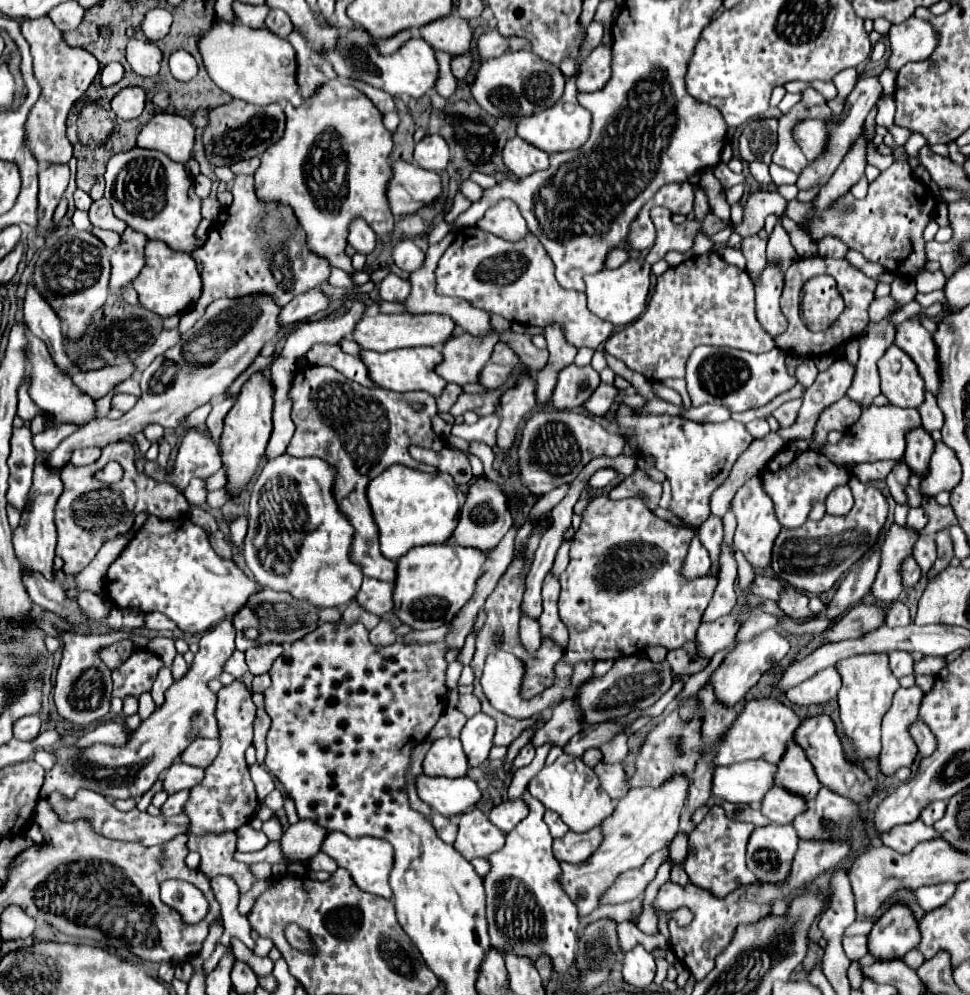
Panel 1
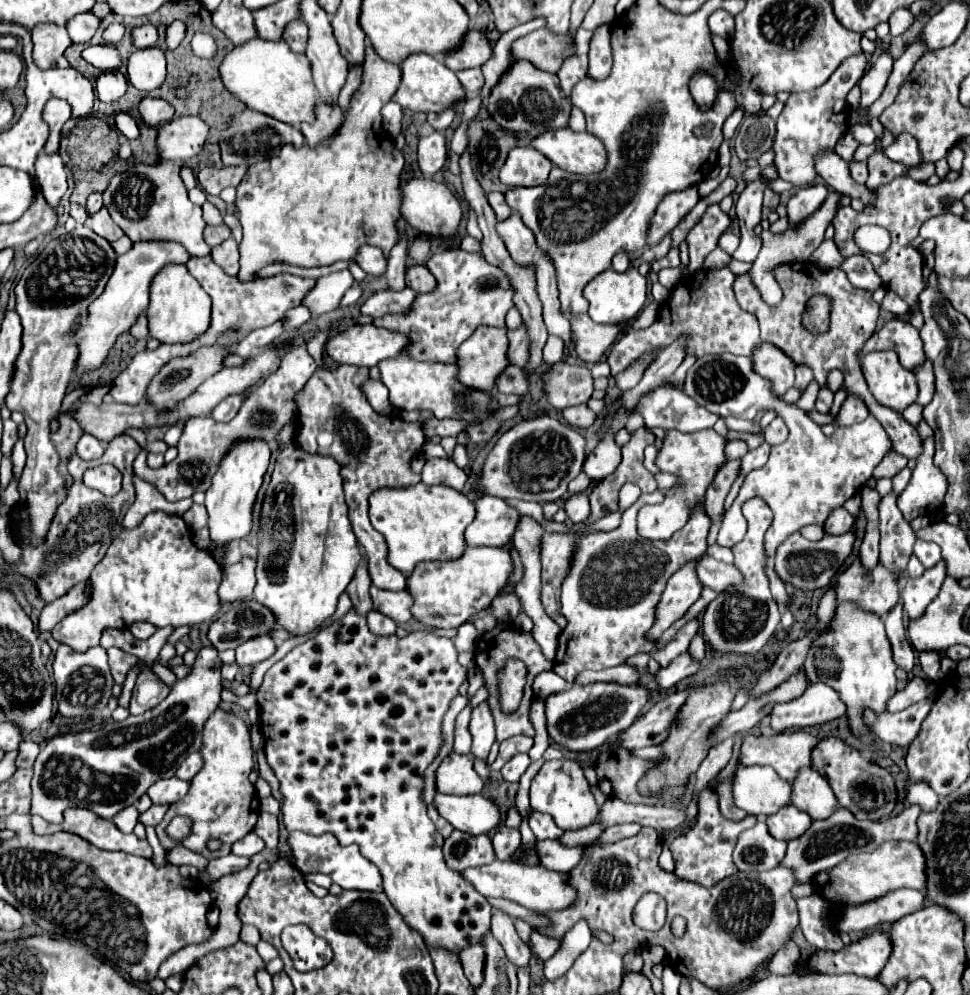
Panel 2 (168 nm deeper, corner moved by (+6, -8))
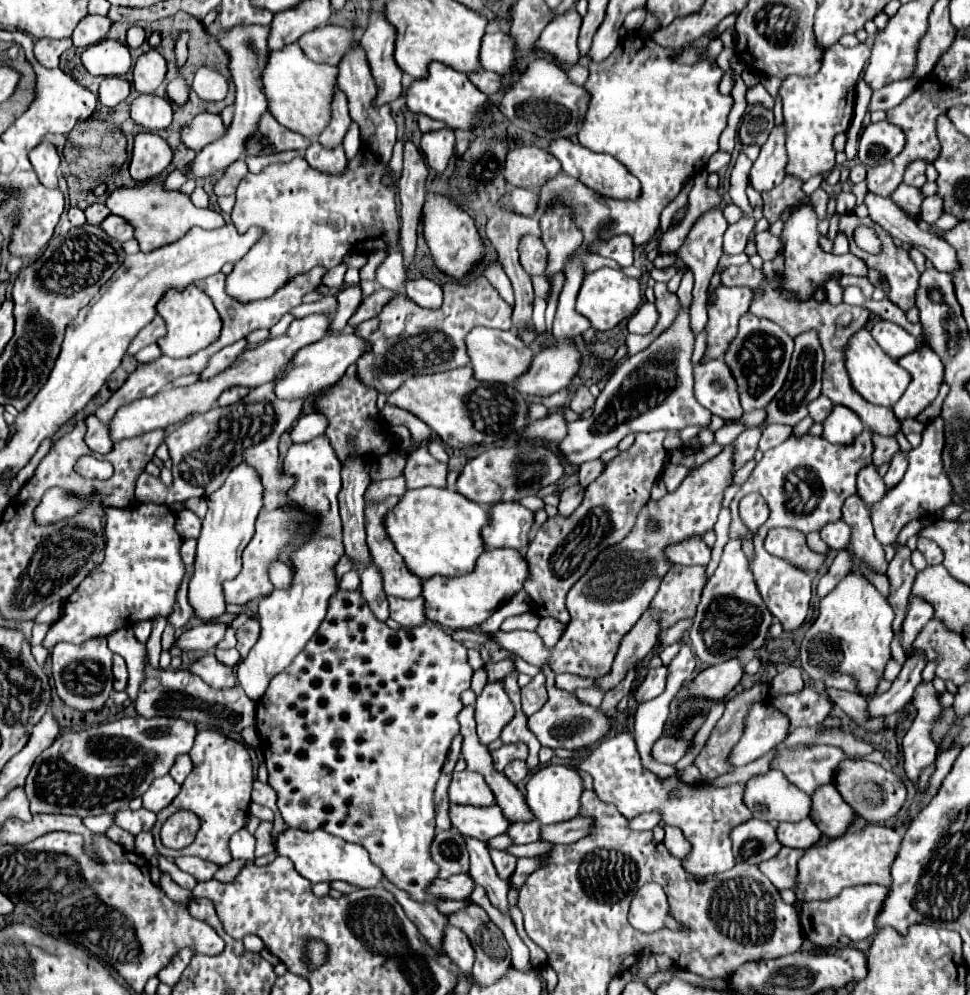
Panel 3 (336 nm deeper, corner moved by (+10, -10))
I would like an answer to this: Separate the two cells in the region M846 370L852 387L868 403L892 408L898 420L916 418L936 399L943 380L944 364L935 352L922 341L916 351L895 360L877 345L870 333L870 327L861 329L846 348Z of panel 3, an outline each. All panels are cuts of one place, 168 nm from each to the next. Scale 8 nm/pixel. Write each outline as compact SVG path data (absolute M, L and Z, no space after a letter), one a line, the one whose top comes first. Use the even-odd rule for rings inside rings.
M870 327L861 329L850 338L846 348L846 370L856 392L868 403L876 406L888 408L895 406L911 381L908 371L877 345L870 333Z
M922 341L916 351L897 360L908 371L911 381L892 411L898 420L916 418L936 399L943 380L944 364Z

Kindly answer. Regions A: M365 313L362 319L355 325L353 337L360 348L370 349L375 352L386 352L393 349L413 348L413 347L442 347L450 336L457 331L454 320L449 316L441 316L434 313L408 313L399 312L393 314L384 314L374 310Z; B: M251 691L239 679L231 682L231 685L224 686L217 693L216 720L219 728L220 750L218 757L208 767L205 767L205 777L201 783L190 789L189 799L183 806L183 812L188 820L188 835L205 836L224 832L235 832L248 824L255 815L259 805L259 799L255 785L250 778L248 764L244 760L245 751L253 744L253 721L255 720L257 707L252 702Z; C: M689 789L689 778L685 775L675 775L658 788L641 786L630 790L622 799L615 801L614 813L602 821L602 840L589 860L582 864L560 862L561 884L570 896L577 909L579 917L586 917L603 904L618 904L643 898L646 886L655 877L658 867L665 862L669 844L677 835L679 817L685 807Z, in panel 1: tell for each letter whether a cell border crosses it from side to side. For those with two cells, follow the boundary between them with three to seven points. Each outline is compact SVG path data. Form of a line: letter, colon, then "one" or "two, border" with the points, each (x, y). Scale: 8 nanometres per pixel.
A: one
B: one
C: two, border (668, 846), (664, 845), (656, 850), (638, 867), (623, 872), (602, 895), (602, 902)

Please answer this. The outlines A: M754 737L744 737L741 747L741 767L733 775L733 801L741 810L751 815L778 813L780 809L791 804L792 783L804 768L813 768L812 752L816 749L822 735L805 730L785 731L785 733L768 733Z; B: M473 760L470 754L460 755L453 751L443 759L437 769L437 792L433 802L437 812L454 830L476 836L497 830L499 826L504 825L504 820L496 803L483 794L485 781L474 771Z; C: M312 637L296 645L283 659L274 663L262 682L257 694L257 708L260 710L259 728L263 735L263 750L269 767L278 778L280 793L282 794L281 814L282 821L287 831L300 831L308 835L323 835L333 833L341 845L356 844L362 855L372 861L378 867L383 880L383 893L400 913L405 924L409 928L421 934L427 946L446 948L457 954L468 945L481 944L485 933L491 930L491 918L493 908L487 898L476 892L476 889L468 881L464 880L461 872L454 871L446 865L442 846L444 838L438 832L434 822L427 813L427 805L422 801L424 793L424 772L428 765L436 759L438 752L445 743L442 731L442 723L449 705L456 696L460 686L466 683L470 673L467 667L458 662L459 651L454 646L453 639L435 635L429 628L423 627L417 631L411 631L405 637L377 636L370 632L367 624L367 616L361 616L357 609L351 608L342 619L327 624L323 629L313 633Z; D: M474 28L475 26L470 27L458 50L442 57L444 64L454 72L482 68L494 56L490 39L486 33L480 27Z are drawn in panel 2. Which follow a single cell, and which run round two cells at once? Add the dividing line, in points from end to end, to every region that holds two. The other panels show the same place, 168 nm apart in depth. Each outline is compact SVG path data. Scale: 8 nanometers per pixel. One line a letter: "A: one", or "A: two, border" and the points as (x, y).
A: two, border (741, 766), (752, 764), (770, 765), (782, 778), (791, 784)
B: two, border (437, 792), (444, 792), (449, 795), (482, 794)
C: one
D: one

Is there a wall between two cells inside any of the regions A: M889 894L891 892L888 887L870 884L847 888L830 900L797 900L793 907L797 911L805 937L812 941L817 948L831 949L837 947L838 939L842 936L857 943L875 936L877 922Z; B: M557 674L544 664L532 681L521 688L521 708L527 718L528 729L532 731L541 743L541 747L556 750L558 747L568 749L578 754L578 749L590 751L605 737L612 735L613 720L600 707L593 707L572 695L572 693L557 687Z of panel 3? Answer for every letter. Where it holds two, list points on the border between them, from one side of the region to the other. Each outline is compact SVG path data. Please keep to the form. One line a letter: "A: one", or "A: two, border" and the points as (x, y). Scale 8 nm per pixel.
A: one
B: two, border (540, 672), (544, 676), (547, 698), (527, 718)

